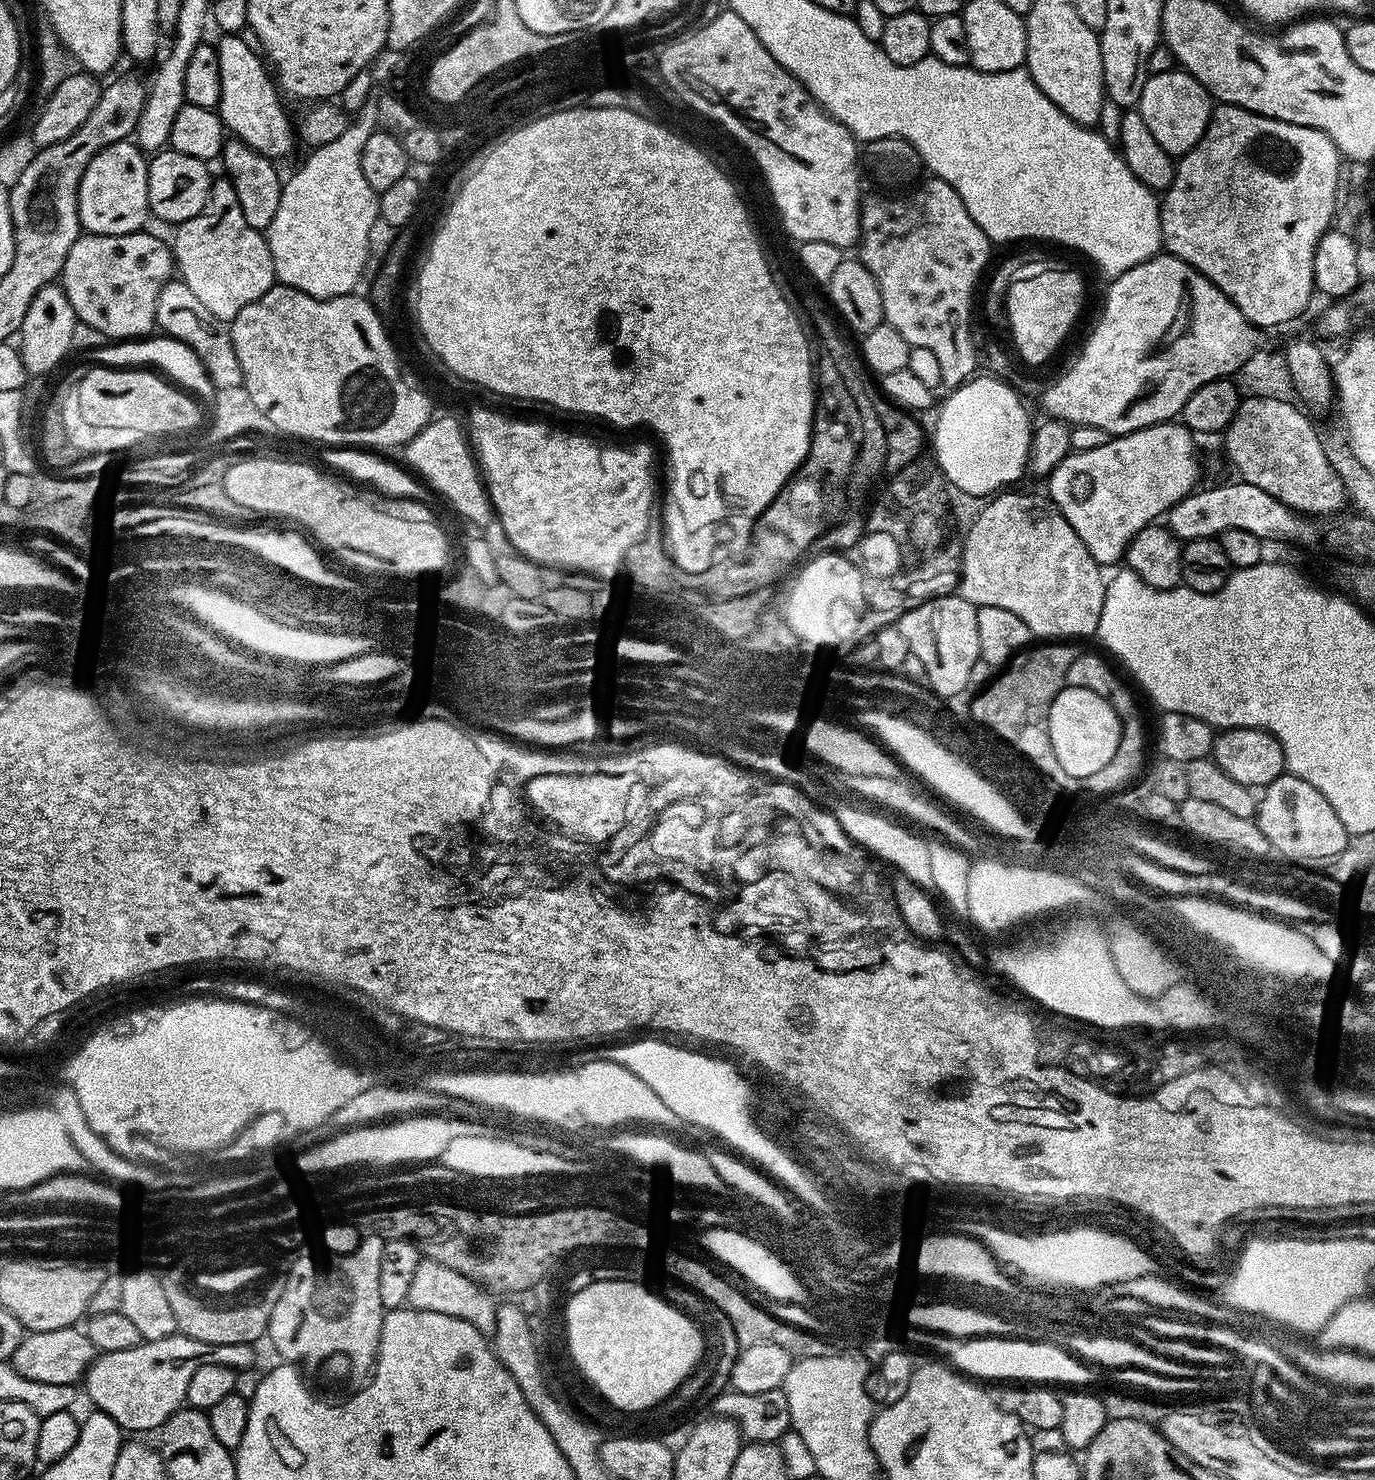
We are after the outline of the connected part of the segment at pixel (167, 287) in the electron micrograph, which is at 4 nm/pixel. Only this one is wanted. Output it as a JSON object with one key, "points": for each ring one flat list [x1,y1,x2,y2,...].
{"points":[[173,278,162,286,156,307,156,328,165,337,178,339,185,346,192,348,208,372,209,380,215,389,236,390,243,385,242,366,234,350,229,325,210,314,210,310,206,310,206,305,194,295,194,290,190,290,190,286,186,286,183,280]]}

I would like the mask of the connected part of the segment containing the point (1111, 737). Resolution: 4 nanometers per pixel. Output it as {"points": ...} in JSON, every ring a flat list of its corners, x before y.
{"points":[[1065,686,1048,711,1048,733,1054,746,1051,759,1064,776,1086,778,1098,774,1114,758,1120,741,1120,719,1116,711,1090,686]]}

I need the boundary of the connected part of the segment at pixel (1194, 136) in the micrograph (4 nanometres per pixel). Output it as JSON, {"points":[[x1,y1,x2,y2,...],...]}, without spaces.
{"points":[[1173,70,1149,75,1142,90,1138,111,1142,118,1146,118,1146,126,1150,126,1150,134,1154,134,1158,146,1162,146,1162,150,1166,150,1173,158,1179,158,1202,138,1213,107,1208,91,1189,72]]}

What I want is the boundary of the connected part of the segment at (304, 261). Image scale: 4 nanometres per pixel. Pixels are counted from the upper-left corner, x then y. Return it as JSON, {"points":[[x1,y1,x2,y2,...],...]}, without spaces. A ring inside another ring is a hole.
{"points":[[379,95,368,96,366,102,349,119,344,133,335,141,313,149,304,166,289,179,285,179,277,213,274,214,274,219,265,233,279,283,302,290,303,293,320,300,347,296,355,291,354,286,371,255,370,230,379,219,379,193,370,186,361,164,362,149,366,146,367,139,379,129,378,104]]}

